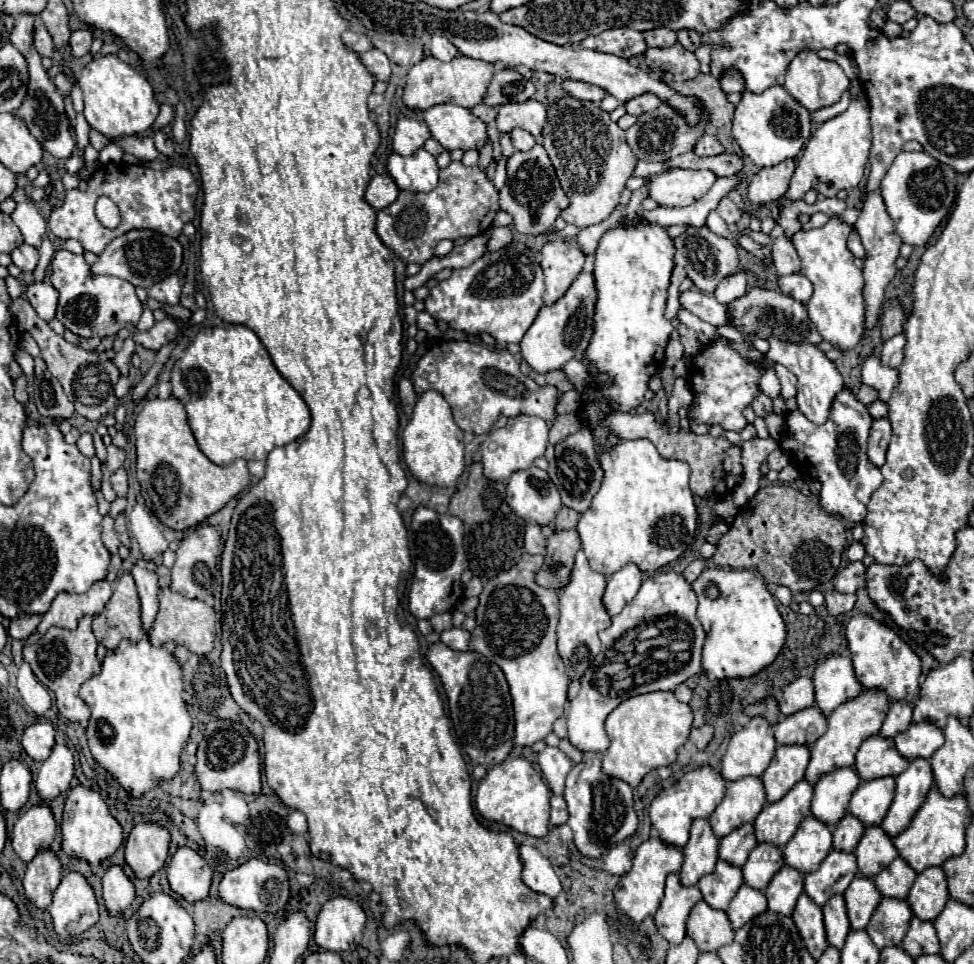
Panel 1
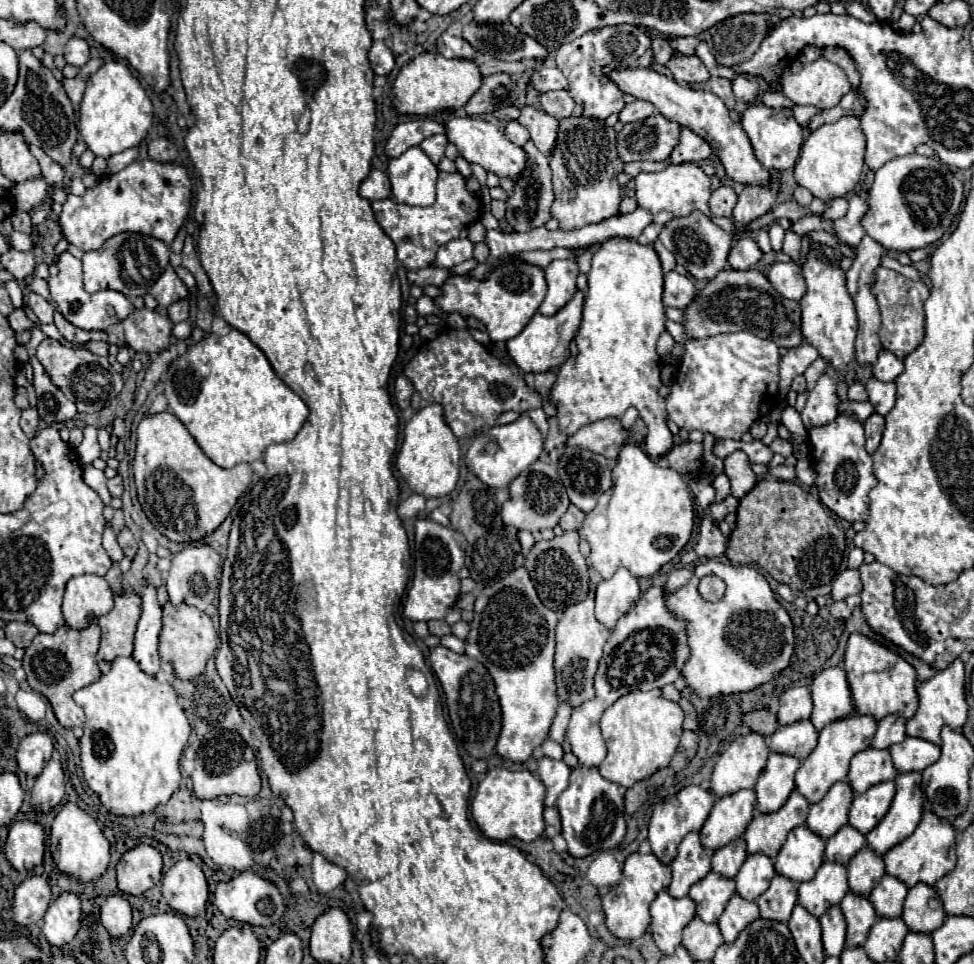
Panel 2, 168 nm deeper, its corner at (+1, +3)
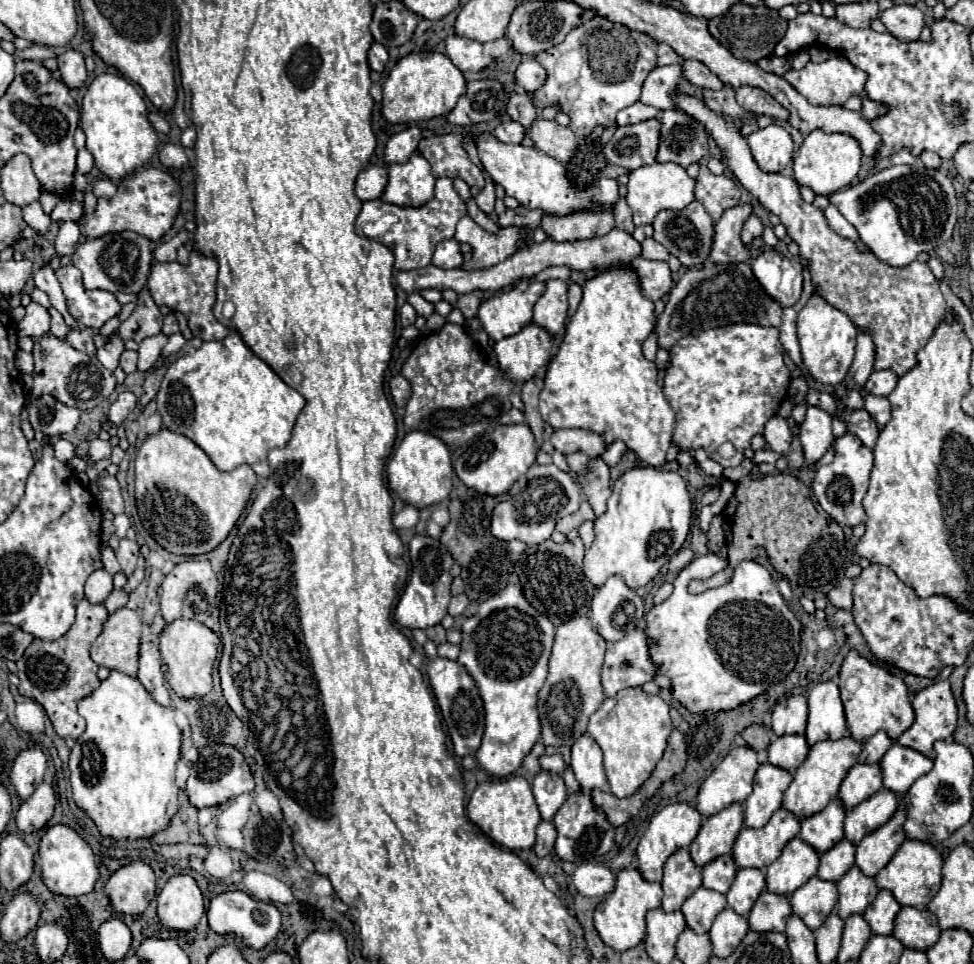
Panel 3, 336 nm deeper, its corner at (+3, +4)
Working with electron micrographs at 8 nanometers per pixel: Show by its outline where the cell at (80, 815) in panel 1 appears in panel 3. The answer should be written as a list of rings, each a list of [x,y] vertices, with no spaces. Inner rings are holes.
[[[55,824],[47,828],[39,844],[39,860],[41,860],[41,876],[45,880],[45,886],[53,894],[65,894],[65,896],[89,894],[99,878],[97,860],[91,846],[73,828],[65,824]]]

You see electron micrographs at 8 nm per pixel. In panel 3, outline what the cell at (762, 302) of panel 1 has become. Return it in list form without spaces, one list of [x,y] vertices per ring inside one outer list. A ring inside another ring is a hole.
[[[711,264],[705,268],[689,268],[681,280],[669,292],[665,312],[657,318],[657,336],[661,348],[675,346],[683,336],[701,334],[703,330],[729,326],[729,324],[757,324],[757,326],[781,326],[783,308],[773,300],[757,282],[751,266],[741,264]]]

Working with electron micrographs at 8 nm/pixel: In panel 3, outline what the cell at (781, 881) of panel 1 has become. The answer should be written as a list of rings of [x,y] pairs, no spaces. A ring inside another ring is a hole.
[[[763,890],[763,894],[759,894],[755,906],[749,912],[749,926],[751,930],[759,932],[771,932],[771,930],[783,932],[789,916],[791,916],[789,898],[783,894]]]

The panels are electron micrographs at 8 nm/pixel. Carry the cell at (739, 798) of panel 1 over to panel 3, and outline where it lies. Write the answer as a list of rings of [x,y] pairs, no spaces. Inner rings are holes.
[[[733,802],[727,808],[723,808],[721,812],[703,820],[703,826],[701,826],[695,842],[691,842],[691,846],[689,846],[691,858],[697,866],[705,866],[719,854],[731,852],[733,842],[735,842],[739,830],[743,828],[743,818],[745,818],[743,814],[745,814],[743,804]]]

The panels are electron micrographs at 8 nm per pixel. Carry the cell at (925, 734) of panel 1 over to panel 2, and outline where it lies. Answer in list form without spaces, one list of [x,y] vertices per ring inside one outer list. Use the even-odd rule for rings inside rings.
[[[905,737],[905,741],[893,745],[889,753],[897,771],[909,773],[909,771],[923,771],[925,767],[929,767],[929,763],[935,763],[941,755],[941,749],[925,739]]]

